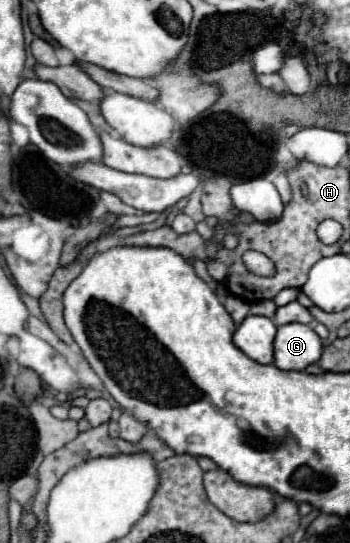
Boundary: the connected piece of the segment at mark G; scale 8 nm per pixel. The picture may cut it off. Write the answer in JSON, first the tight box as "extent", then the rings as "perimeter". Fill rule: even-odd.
{"extent":[275,324,321,370],"perimeter":[[[285,324],[275,336],[275,366],[281,370],[305,370],[321,358],[321,338],[307,324]]]}

